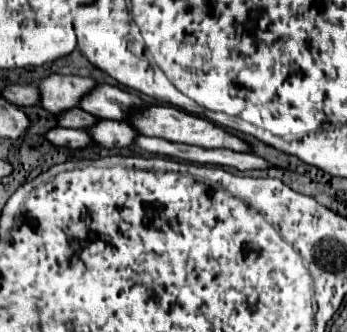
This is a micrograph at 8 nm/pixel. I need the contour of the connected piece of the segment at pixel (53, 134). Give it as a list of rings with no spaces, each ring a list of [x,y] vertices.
[[[50,128],[44,134],[46,140],[50,140],[50,144],[54,146],[66,146],[66,148],[84,148],[88,146],[92,140],[90,136],[86,136],[84,130],[76,130],[76,128]]]

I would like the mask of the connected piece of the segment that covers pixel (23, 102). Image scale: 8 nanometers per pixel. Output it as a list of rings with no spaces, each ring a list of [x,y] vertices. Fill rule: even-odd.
[[[10,84],[2,90],[2,98],[16,106],[34,106],[38,104],[38,88],[36,86],[18,86]]]

